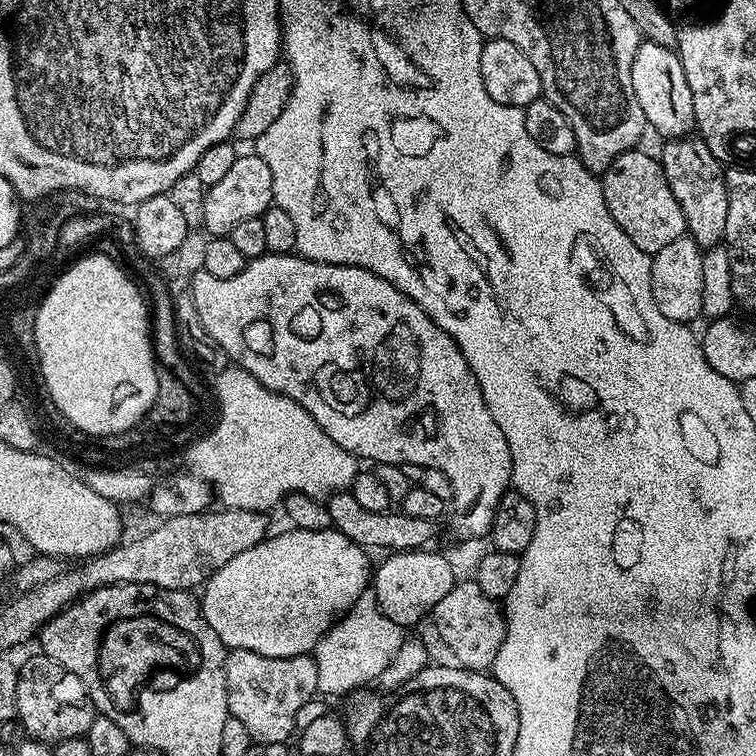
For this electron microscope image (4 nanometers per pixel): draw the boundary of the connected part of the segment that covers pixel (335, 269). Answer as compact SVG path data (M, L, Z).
M265 254L259 256L257 260L249 260L245 263L242 274L238 274L229 280L214 278L214 274L206 274L202 270L192 276L190 291L197 306L198 315L202 324L208 331L209 338L216 343L221 353L227 355L229 361L235 362L239 367L245 368L252 377L262 386L266 386L272 392L279 392L296 400L305 408L322 426L322 430L342 450L351 452L357 458L372 460L376 464L417 464L426 466L434 470L442 470L446 478L450 480L452 487L452 498L450 501L450 515L447 517L448 524L452 527L452 532L462 539L468 540L471 536L489 535L494 510L498 502L504 497L505 492L509 491L512 483L512 459L510 458L510 446L506 446L506 434L498 430L498 422L490 418L490 410L482 398L482 390L466 362L462 358L462 350L442 330L431 318L417 306L402 290L398 290L390 282L378 278L365 268L356 268L352 264L320 264L317 260L306 260L299 254L289 254L286 256L274 256Z

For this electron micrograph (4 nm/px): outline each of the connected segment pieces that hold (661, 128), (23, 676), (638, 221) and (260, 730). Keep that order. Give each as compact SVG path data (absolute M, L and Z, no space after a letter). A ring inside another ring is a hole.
M641 43L636 53L631 53L630 78L638 106L642 106L645 125L663 138L679 138L689 135L696 127L694 98L690 98L690 82L682 70L679 55L673 49L657 44Z
M43 654L32 656L24 665L19 665L16 674L16 716L31 739L51 746L66 738L85 737L90 722L97 714L86 686L82 686L78 674L70 674L66 666Z
M640 151L622 153L602 173L604 201L622 234L626 234L626 238L630 238L638 250L654 254L662 250L662 246L670 246L674 238L685 236L686 229L682 206L678 206L678 198L674 198L674 194L670 194L670 186L666 186L659 159Z
M241 648L231 649L224 658L224 689L227 692L228 714L238 718L242 726L259 744L279 744L288 731L295 729L298 719L288 709L291 702L300 708L318 688L316 661L311 655L274 658Z

